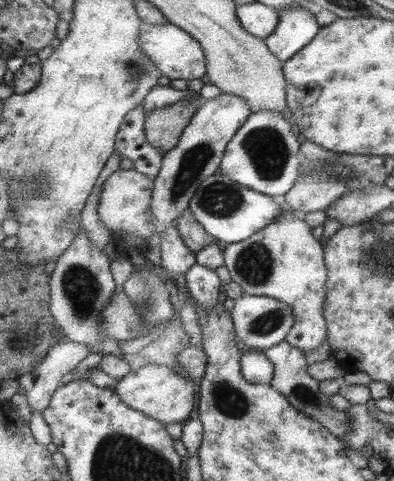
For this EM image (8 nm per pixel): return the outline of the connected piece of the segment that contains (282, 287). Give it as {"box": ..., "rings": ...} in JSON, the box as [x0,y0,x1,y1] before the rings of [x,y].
{"box":[222,206,328,353],"rings":[[[282,206],[282,214],[261,231],[244,241],[224,245],[222,256],[223,266],[228,271],[230,280],[235,282],[244,294],[269,296],[293,308],[292,329],[284,339],[287,344],[300,349],[302,353],[315,350],[321,345],[325,338],[325,321],[321,306],[325,298],[324,283],[328,272],[326,272],[326,266],[323,266],[324,250],[321,250],[319,242],[313,238],[313,234],[309,232],[309,226],[301,217],[291,214],[287,206]]]}

